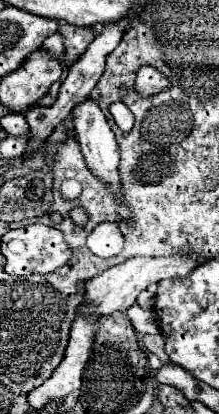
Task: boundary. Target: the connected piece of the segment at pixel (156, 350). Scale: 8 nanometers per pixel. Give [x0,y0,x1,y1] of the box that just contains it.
[144,335,170,363]

